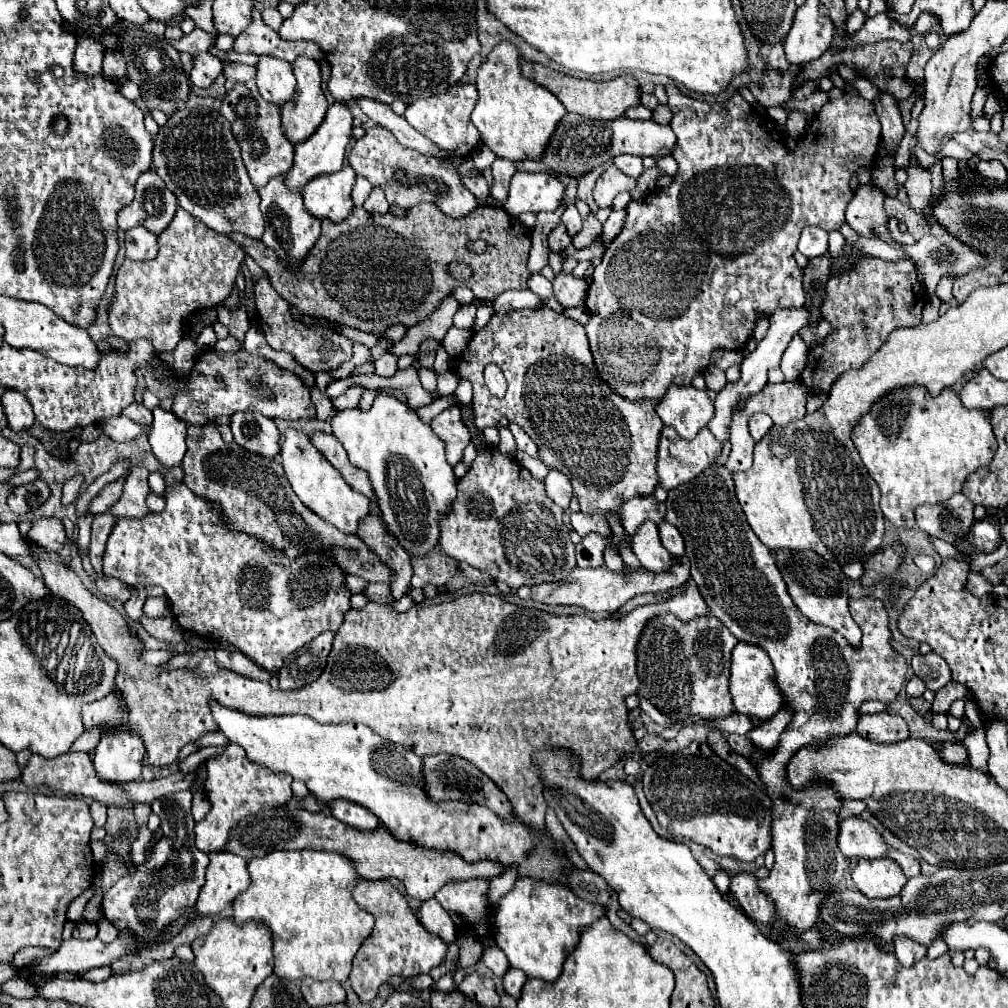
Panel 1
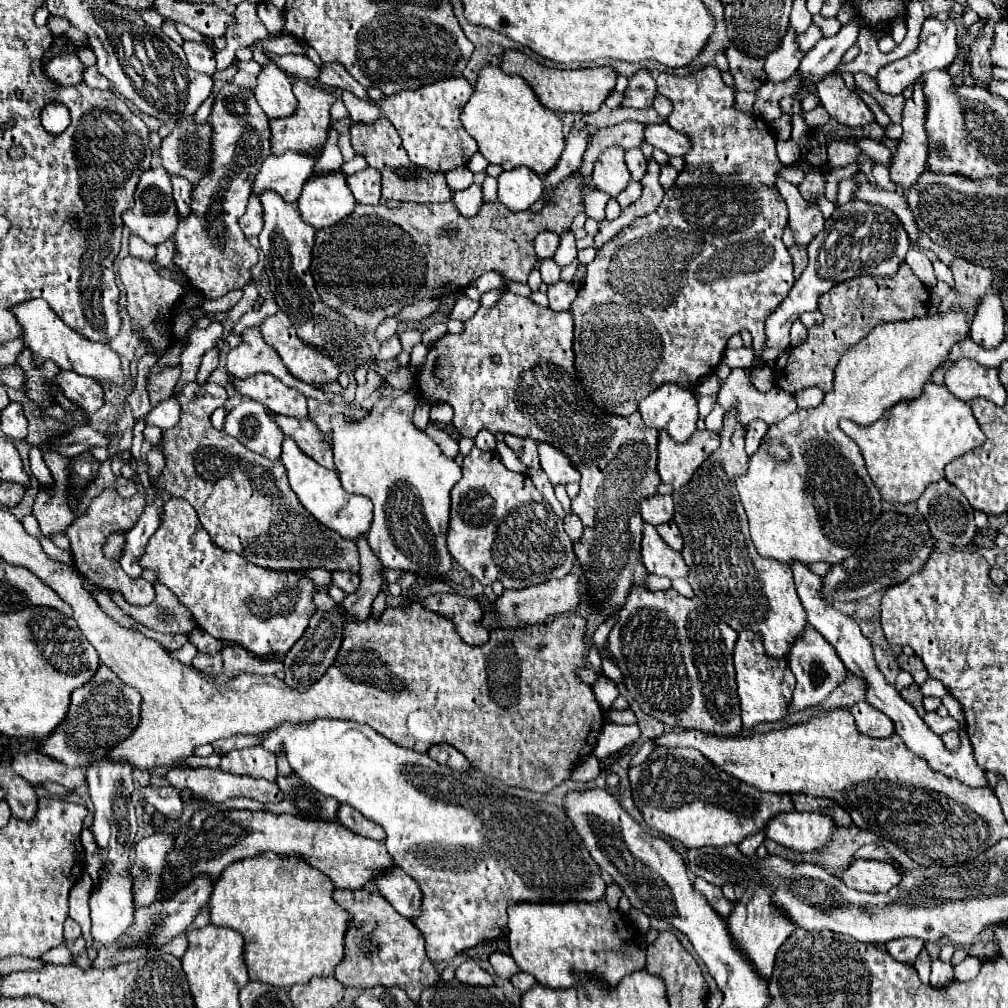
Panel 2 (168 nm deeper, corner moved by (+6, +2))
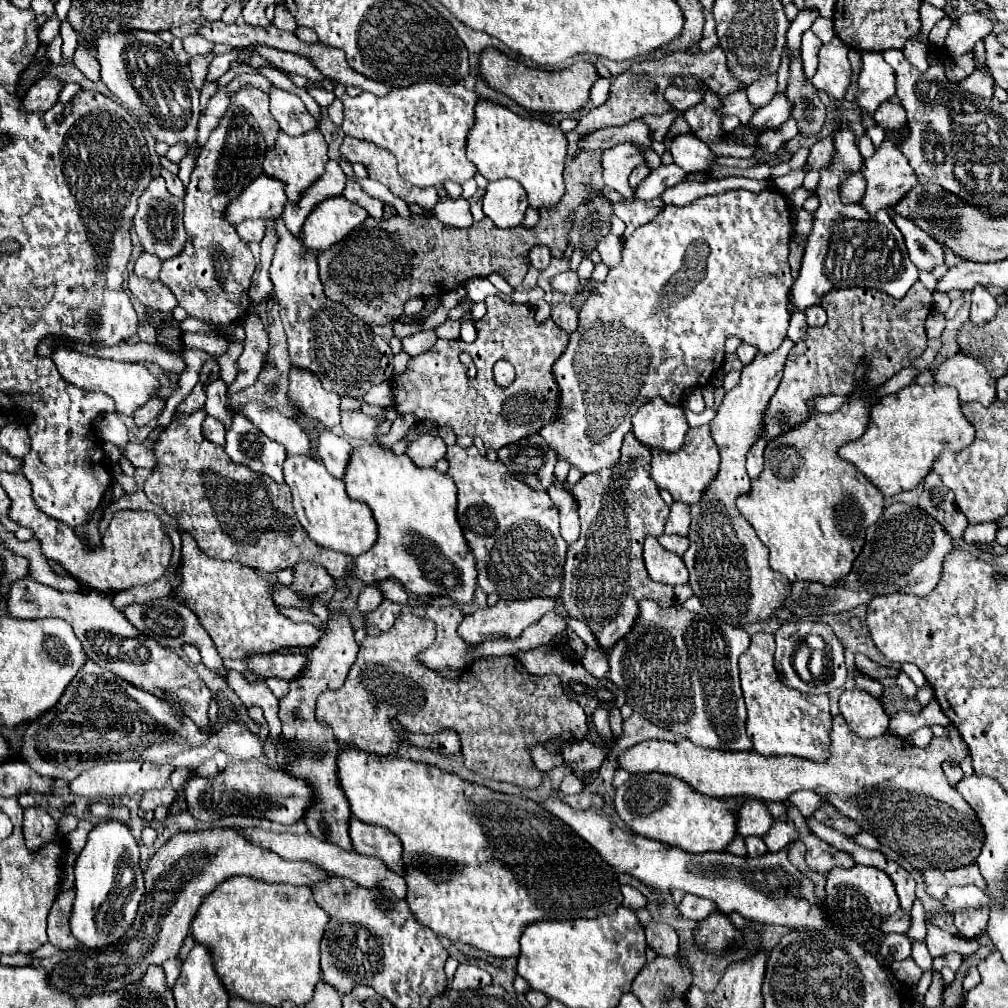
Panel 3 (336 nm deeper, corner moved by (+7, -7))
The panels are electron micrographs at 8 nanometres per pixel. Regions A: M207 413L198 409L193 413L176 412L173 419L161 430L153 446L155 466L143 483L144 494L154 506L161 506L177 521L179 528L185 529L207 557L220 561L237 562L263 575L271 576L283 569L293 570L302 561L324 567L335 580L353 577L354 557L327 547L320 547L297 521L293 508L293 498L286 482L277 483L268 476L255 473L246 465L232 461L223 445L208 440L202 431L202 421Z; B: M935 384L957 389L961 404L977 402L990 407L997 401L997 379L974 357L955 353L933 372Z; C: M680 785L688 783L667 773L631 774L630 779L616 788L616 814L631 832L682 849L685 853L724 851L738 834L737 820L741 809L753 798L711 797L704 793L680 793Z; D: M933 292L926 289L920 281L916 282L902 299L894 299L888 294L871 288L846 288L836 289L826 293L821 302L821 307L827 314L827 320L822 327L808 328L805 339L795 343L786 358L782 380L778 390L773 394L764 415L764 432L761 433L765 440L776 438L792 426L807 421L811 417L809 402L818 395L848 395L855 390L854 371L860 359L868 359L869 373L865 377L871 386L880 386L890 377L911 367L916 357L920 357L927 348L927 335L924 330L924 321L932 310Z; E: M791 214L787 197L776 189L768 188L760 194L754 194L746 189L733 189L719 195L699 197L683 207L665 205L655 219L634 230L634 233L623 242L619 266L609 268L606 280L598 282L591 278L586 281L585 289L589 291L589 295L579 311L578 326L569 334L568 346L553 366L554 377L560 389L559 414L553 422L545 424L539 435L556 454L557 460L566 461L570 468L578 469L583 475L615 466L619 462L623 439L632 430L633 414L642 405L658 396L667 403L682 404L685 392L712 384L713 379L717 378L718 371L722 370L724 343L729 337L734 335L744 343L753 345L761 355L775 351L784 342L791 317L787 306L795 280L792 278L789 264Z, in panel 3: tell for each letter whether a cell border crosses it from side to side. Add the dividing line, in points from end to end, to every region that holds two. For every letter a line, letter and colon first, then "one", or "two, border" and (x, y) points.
A: one
B: one
C: one
D: one
E: one

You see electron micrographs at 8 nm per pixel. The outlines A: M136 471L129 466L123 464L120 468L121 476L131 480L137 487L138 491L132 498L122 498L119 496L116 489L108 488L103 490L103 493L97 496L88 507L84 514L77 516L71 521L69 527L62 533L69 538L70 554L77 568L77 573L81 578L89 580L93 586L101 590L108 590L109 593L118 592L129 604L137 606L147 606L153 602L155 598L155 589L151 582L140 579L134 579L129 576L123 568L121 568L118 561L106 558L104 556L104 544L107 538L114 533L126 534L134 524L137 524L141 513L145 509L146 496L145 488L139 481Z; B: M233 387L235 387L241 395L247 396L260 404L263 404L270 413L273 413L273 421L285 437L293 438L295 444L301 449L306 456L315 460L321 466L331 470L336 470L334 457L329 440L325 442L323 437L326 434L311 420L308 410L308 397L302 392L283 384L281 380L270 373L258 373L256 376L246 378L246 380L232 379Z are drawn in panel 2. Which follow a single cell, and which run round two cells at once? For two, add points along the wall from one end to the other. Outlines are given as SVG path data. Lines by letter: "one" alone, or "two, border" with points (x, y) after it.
A: one
B: two, border (273, 414), (278, 413), (300, 419), (310, 419)

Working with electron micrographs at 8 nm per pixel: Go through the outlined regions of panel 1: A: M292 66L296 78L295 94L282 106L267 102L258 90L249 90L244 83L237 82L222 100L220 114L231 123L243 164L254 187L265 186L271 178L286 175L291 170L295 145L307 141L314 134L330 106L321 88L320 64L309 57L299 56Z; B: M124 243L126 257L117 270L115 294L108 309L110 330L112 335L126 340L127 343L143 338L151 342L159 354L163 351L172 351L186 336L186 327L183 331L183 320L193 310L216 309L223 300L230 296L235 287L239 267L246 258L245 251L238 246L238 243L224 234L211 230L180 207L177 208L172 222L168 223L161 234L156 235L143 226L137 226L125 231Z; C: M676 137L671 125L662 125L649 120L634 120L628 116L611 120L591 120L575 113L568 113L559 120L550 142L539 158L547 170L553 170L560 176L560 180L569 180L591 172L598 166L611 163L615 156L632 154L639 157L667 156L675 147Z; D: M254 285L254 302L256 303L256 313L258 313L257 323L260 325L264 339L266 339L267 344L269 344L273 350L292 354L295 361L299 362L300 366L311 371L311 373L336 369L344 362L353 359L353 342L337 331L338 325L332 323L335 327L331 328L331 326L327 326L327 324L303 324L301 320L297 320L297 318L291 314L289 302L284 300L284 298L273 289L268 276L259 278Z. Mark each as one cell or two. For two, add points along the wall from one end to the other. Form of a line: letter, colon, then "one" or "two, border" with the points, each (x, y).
A: two, border (281, 106), (280, 115), (283, 133), (294, 145)
B: two, border (158, 235), (157, 252), (154, 257), (144, 259), (125, 257)
C: one
D: one

